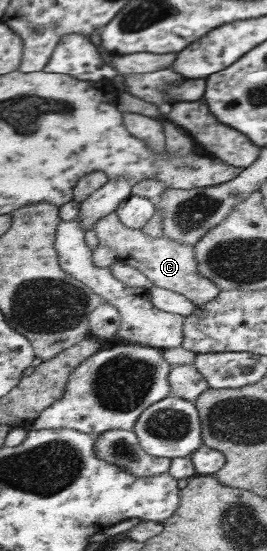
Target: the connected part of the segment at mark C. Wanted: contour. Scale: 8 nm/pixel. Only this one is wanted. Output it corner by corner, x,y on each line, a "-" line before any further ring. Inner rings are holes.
114,212
97,220
93,224
92,232
95,234
98,244
108,246
116,252
117,267
127,266
137,269
138,274
146,276
153,286
177,292
187,298
193,306
207,304
220,294
217,284
200,275
194,261
196,259
194,247
191,245
165,237
151,238
151,236
145,236
141,229
125,228
125,225
121,225
120,221
116,219

